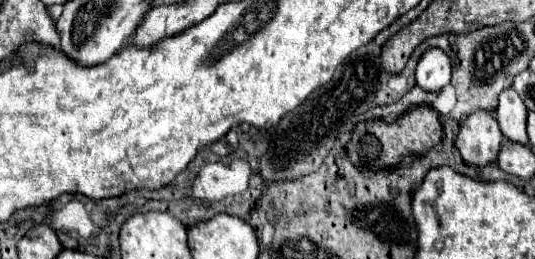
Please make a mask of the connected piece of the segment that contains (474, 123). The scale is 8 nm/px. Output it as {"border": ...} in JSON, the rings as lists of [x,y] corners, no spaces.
{"border":[[[473,112],[461,122],[455,146],[463,160],[471,166],[485,166],[495,162],[503,134],[491,112]]]}

